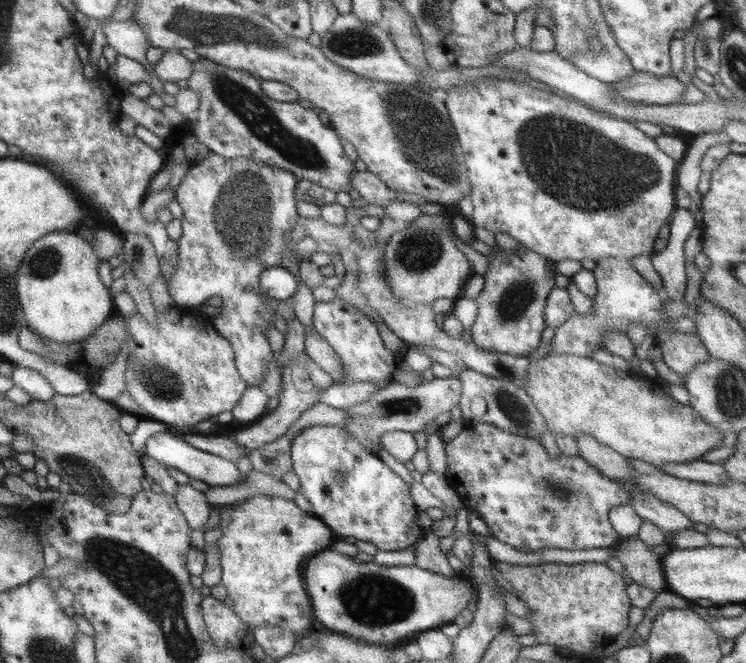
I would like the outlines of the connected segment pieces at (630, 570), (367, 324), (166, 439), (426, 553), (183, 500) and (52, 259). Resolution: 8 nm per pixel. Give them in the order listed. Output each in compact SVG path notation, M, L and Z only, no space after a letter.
M638 536L620 539L615 545L618 559L625 568L628 580L645 586L652 592L668 590L663 562Z
M336 298L331 302L316 302L313 326L330 343L345 366L345 374L336 380L338 384L371 382L384 388L390 383L400 383L409 387L423 383L420 372L407 370L404 357L394 355L386 348L378 331L379 326L351 303Z
M174 431L174 434L172 432L154 434L146 441L145 454L157 460L159 464L167 469L180 470L190 478L201 480L210 486L232 486L246 480L246 476L240 475L236 462L230 462L225 458L192 446L184 437L180 437L176 431Z
M428 530L422 538L413 542L412 548L415 550L415 564L419 567L441 574L442 576L452 576L457 572L450 566L445 552L440 546L440 537Z
M179 484L179 490L174 496L178 508L186 517L194 534L197 534L199 525L208 522L208 515L211 511L211 505L206 501L204 493L190 484Z
M75 231L45 234L30 247L16 271L16 292L28 326L38 336L45 336L59 343L78 342L89 337L112 316L116 306L111 292L104 286L98 275L98 264L101 260L94 247Z

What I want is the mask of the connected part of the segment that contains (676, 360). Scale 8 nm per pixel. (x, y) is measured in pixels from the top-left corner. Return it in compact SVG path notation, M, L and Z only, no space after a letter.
M673 331L661 345L664 362L670 370L686 379L688 373L711 356L697 334Z

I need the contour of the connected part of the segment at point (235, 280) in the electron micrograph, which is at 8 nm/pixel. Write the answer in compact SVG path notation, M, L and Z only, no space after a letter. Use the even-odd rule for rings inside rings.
M210 152L210 155L206 157L206 159L194 163L190 170L188 170L188 174L184 176L184 180L180 182L180 186L178 186L178 190L176 190L175 199L180 203L180 207L182 207L183 218L182 218L182 229L183 234L181 238L177 240L179 261L176 272L170 275L170 281L168 281L168 293L171 298L174 299L174 303L176 305L183 305L188 307L197 307L201 304L205 304L208 298L212 296L218 296L222 299L221 304L221 312L220 314L213 317L213 327L216 329L216 332L223 336L233 348L235 352L235 363L238 374L240 378L246 382L247 386L260 386L263 378L265 377L265 372L269 369L269 364L271 363L271 358L274 356L274 351L270 347L268 343L268 338L266 337L266 330L268 326L275 326L275 318L277 318L278 312L274 309L274 306L268 302L268 296L260 290L260 275L268 268L272 268L273 266L280 266L282 268L286 268L288 272L291 272L294 277L296 277L296 281L298 283L302 282L299 273L299 257L297 256L297 260L294 256L290 254L290 249L286 245L288 242L288 235L290 231L296 226L296 222L298 220L299 214L296 208L296 190L298 186L298 179L292 175L292 173L288 171L284 171L282 169L274 168L274 166L268 166L262 162L255 162L252 159L240 157L240 158L225 158L224 156L214 154Z

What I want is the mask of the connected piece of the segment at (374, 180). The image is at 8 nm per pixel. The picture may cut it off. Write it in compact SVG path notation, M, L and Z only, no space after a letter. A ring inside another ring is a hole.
M364 170L352 177L352 188L360 193L360 197L368 204L390 205L390 202L398 202L398 193L390 190L386 184L382 183L378 176L368 170Z

